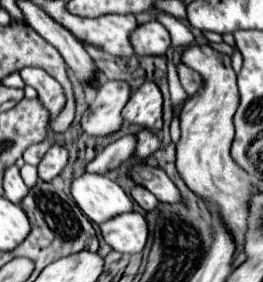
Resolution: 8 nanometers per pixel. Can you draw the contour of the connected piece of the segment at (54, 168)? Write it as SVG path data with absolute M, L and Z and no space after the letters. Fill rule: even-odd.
M53 143L51 145L51 149L45 153L45 157L41 159L41 163L39 163L39 177L43 179L43 181L51 181L53 177L57 177L61 171L63 171L63 167L69 163L69 151L63 147L63 145L59 145L59 143Z

